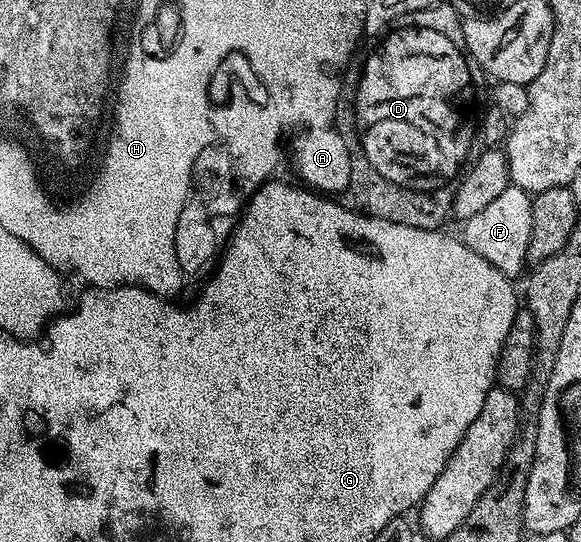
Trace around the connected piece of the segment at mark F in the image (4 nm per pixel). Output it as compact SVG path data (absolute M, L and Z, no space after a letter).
M509 187L489 203L489 207L484 207L478 215L473 215L468 221L462 222L461 240L463 244L501 271L501 275L515 279L519 272L524 272L523 265L528 264L527 248L529 247L529 235L531 234L531 224L533 215L531 214L532 194L524 189Z

